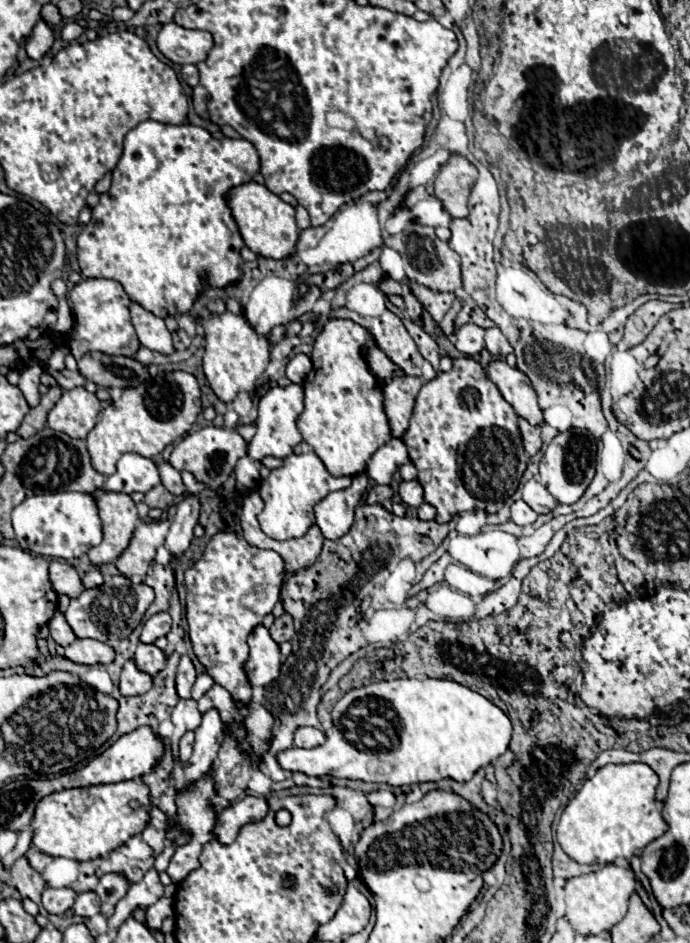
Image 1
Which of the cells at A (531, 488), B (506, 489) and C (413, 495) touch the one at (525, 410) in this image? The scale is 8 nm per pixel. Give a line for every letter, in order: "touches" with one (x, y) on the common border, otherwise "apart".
A: apart
B: touches (501, 394)
C: apart

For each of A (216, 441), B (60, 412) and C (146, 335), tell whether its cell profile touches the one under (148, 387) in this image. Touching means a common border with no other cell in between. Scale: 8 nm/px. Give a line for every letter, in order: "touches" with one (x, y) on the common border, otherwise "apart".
A: touches (180, 439)
B: touches (96, 421)
C: apart

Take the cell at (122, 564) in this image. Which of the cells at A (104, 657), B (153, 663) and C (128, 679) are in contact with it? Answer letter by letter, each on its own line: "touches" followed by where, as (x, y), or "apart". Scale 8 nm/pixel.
A: apart
B: apart
C: apart

